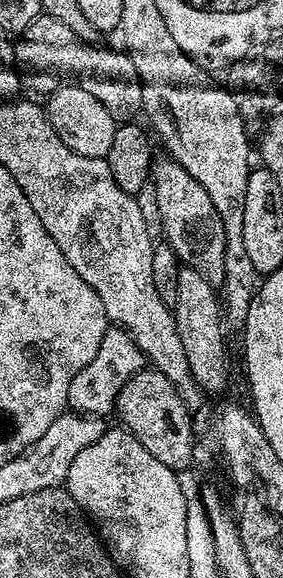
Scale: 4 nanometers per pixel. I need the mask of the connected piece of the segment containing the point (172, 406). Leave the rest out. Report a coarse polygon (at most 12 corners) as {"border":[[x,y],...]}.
{"border":[[155,369],[119,389],[115,415],[175,472],[193,463],[193,419]]}

